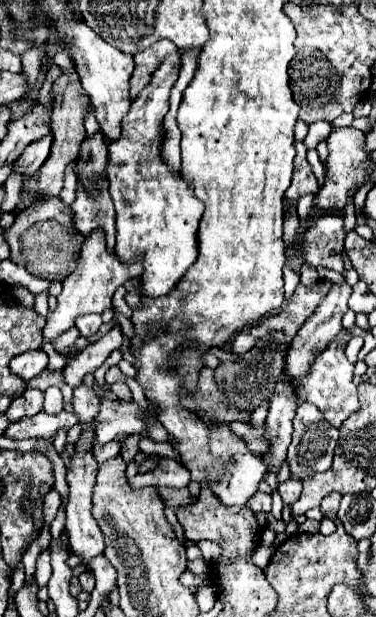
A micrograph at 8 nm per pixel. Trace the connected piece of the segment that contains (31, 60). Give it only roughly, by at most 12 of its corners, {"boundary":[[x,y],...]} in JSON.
{"boundary":[[31,48],[21,55],[22,74],[30,89],[37,82],[42,48]]}

